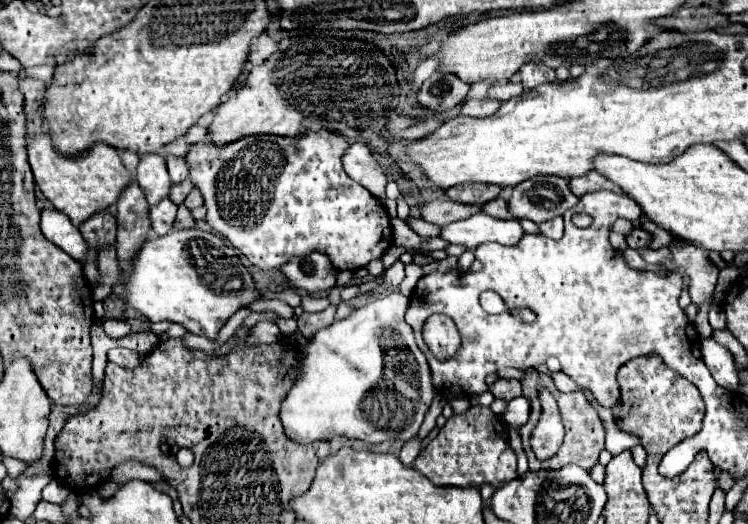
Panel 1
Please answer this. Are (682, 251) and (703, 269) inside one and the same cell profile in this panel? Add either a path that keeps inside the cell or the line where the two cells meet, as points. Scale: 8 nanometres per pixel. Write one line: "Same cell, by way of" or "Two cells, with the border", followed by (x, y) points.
Same cell, by way of (693, 266)

